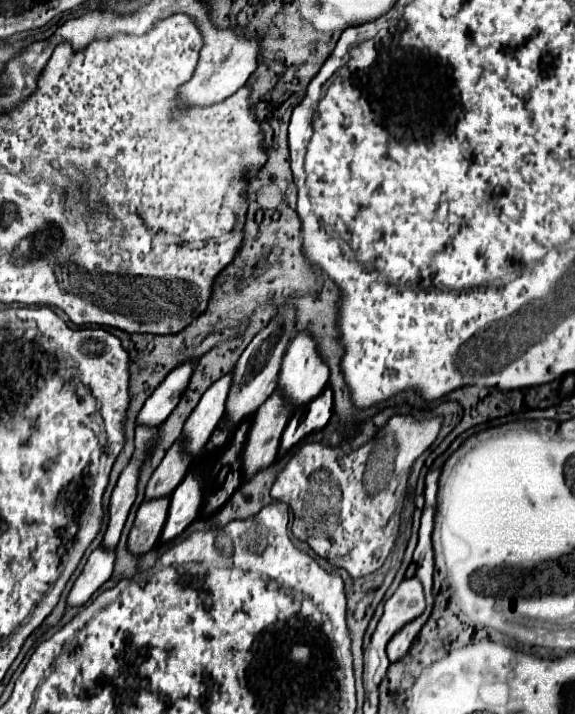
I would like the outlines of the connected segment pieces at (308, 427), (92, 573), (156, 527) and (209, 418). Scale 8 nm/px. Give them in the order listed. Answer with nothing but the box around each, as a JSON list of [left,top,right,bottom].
[[280,387,332,455],[68,547,116,607],[128,495,170,555],[182,371,232,455]]

